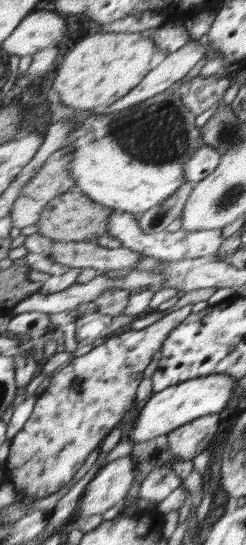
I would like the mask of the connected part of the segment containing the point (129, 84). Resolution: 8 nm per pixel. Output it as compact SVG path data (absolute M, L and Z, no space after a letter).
M108 32L88 35L82 41L76 43L72 50L64 51L56 68L56 75L52 80L52 88L60 95L61 102L67 107L76 110L93 110L100 106L110 106L118 99L126 96L130 90L151 71L150 60L157 51L153 40L147 36L147 32Z

